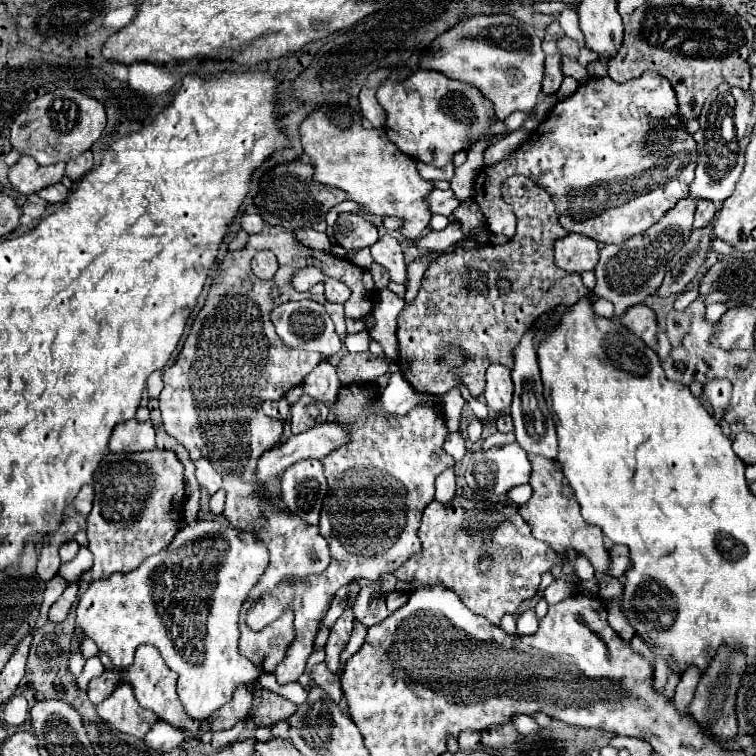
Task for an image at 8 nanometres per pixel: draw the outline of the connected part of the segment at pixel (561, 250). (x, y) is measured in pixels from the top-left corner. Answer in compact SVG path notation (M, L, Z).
M569 234L555 242L555 262L567 272L593 270L597 260L597 242L591 242L591 238L583 238L583 234Z

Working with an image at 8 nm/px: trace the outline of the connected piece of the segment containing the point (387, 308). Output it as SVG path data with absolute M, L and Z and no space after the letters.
M383 288L379 292L379 302L373 308L375 328L371 330L371 336L381 342L385 359L389 362L398 359L398 339L395 330L397 330L397 316L403 310L403 306L405 306L403 298L395 296L391 290Z

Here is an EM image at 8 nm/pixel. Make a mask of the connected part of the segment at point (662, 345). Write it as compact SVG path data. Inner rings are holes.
M659 332L659 348L657 348L657 354L659 354L659 358L661 360L667 360L669 358L669 354L671 354L671 350L673 350L673 346L671 346L671 342L669 342L669 338L667 338L667 334L665 332Z

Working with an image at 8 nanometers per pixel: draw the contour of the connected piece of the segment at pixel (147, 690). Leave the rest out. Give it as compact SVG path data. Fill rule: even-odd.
M139 646L139 650L135 652L135 662L129 666L127 676L125 676L123 680L133 686L135 698L137 698L137 702L139 702L143 708L155 712L163 722L169 722L171 726L183 726L183 728L187 728L187 730L191 732L191 736L197 738L199 722L191 720L191 718L185 714L183 706L181 706L181 702L179 702L179 696L177 696L177 692L175 692L177 674L163 662L163 658L161 658L159 650L155 650L155 646Z

